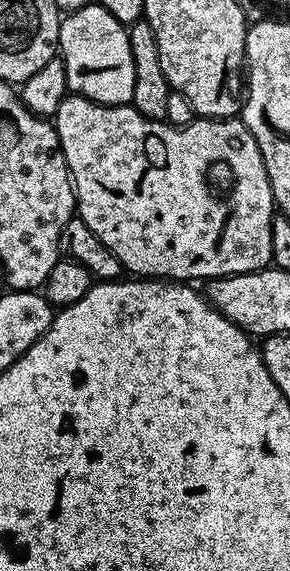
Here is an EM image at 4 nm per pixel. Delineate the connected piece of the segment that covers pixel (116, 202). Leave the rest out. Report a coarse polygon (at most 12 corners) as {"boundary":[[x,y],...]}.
{"boundary":[[62,99],[76,212],[129,274],[272,265],[233,117]]}

